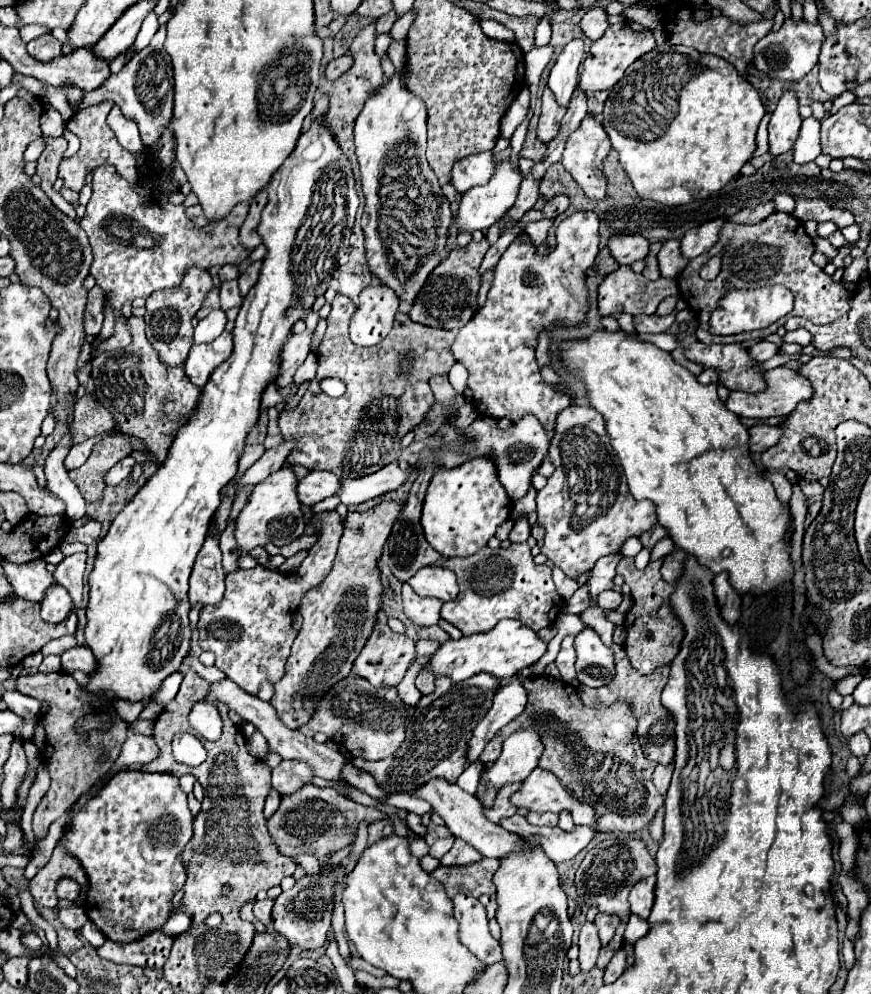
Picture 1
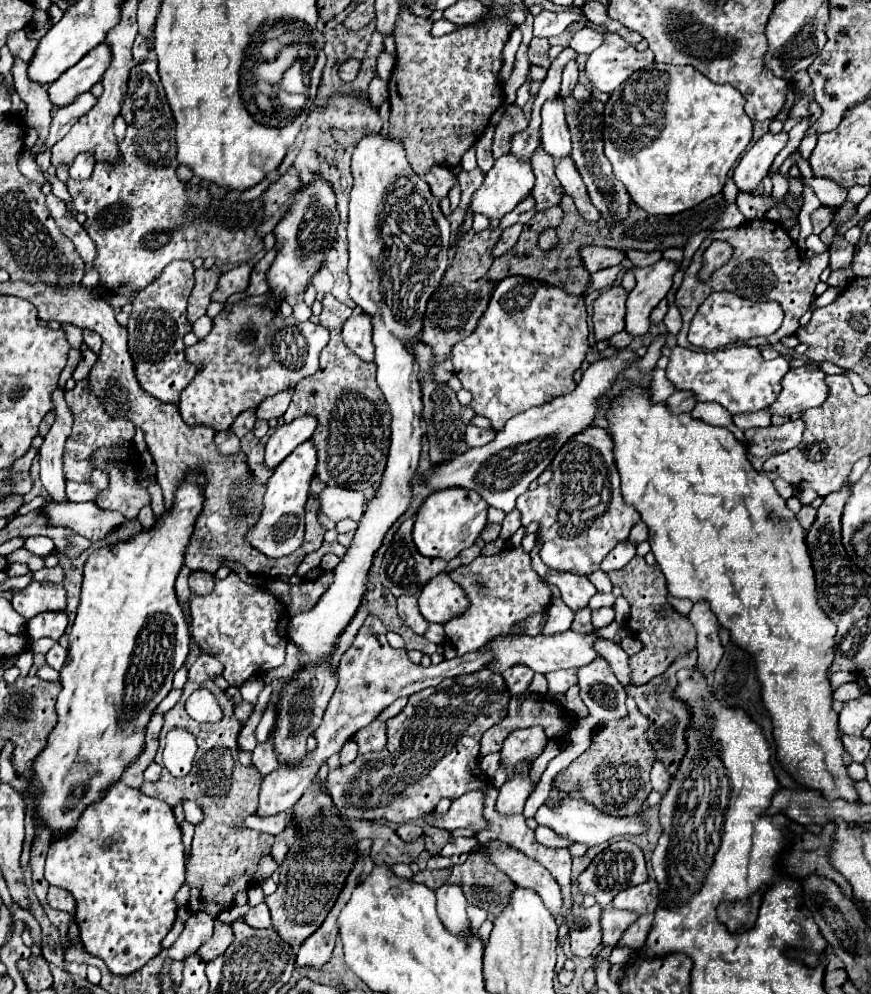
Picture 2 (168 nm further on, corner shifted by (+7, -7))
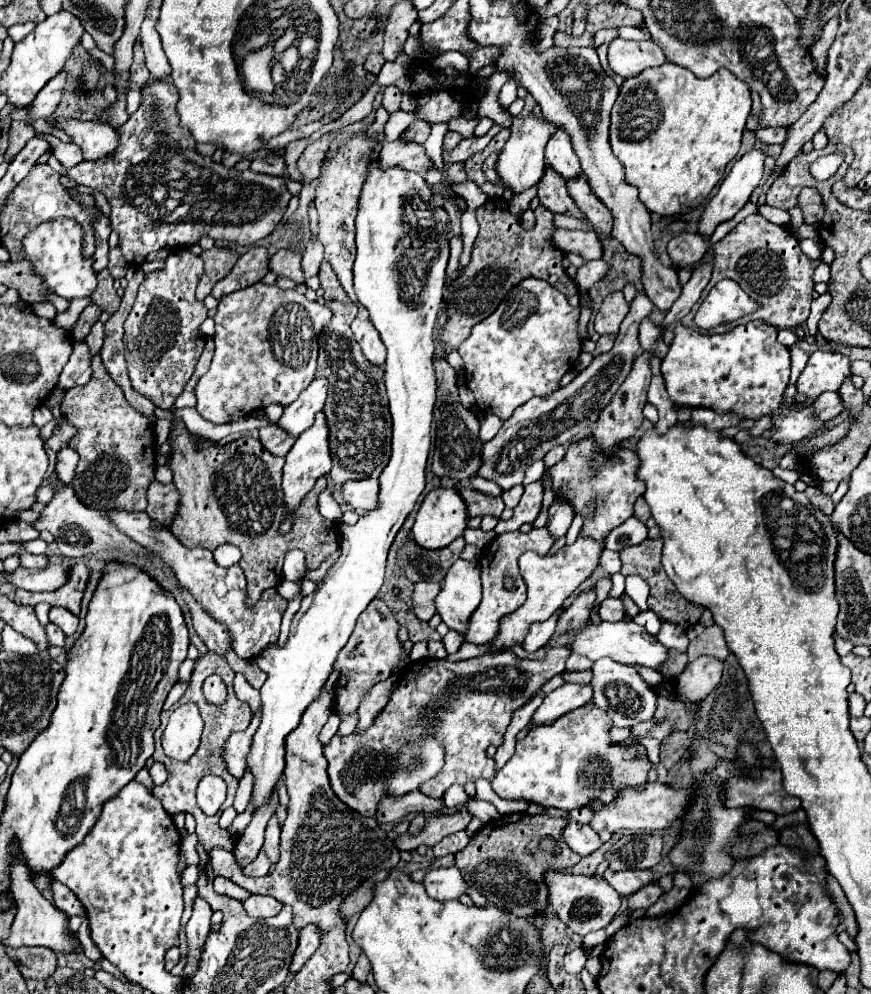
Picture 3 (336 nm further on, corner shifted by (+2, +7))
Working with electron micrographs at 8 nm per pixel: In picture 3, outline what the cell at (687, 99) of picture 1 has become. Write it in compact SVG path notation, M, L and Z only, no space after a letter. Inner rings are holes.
M665 62L639 76L627 78L611 110L609 144L613 154L625 166L625 180L639 190L641 202L657 216L679 216L697 208L723 178L727 164L737 156L745 120L751 112L749 86L729 70L715 72L709 78L697 78L687 68Z

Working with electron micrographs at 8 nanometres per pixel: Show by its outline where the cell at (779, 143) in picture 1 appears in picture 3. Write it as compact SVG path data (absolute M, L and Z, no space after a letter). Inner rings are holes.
M751 150L735 162L729 176L723 180L719 192L709 200L699 220L699 234L709 238L721 222L731 220L747 202L751 192L761 184L763 162L767 154L763 150Z

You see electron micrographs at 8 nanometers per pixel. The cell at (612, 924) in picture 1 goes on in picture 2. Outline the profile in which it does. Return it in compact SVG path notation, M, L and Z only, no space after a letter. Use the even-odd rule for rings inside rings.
M604 910L602 918L600 918L600 928L602 928L602 946L616 946L618 938L622 936L622 932L628 928L628 924L632 924L638 916L632 912L624 912L624 910Z

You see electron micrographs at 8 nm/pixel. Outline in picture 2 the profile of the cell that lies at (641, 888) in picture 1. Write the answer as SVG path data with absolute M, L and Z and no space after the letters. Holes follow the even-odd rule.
M646 880L644 884L630 886L628 890L622 890L612 904L618 910L628 910L638 916L652 914L658 906L658 886L654 880Z

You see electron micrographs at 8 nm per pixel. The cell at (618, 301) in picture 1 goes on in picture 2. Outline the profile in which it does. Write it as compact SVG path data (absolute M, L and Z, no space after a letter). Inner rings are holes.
M612 286L594 300L594 336L596 340L606 340L612 334L624 330L626 318L626 298L628 290L622 286Z

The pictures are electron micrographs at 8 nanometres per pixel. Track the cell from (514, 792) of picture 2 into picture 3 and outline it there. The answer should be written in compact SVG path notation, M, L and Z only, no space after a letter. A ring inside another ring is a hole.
M593 700L581 708L575 708L555 720L553 724L543 724L531 728L531 732L517 742L517 750L513 758L495 774L491 780L491 786L497 796L507 800L529 800L541 806L561 808L561 810L573 810L581 806L589 806L593 802L613 802L621 796L625 788L645 788L647 774L651 770L651 762L647 758L647 752L641 744L615 744L609 738L609 730L613 728L613 722L601 708L593 704Z

